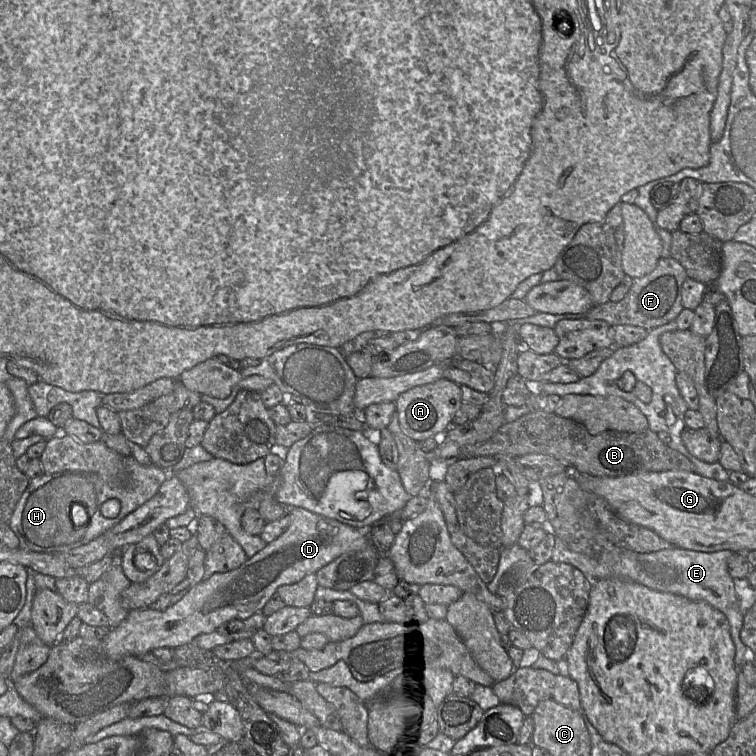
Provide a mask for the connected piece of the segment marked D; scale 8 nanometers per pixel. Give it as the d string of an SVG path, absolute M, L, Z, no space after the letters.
M285 507L290 515L287 529L240 567L204 578L165 610L151 607L129 610L125 620L111 628L102 639L106 655L110 658L124 655L141 657L158 647L174 649L190 643L199 635L216 631L230 620L249 618L262 612L280 586L295 584L308 574L316 574L340 555L361 550L370 542L371 527L354 527L304 508Z

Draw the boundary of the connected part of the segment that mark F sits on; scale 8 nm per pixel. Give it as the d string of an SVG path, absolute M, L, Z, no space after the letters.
M661 257L656 268L649 274L633 278L626 296L618 301L594 305L586 314L588 320L602 320L610 326L632 325L651 330L673 321L684 308L681 300L682 284L687 279L684 267L674 258Z

